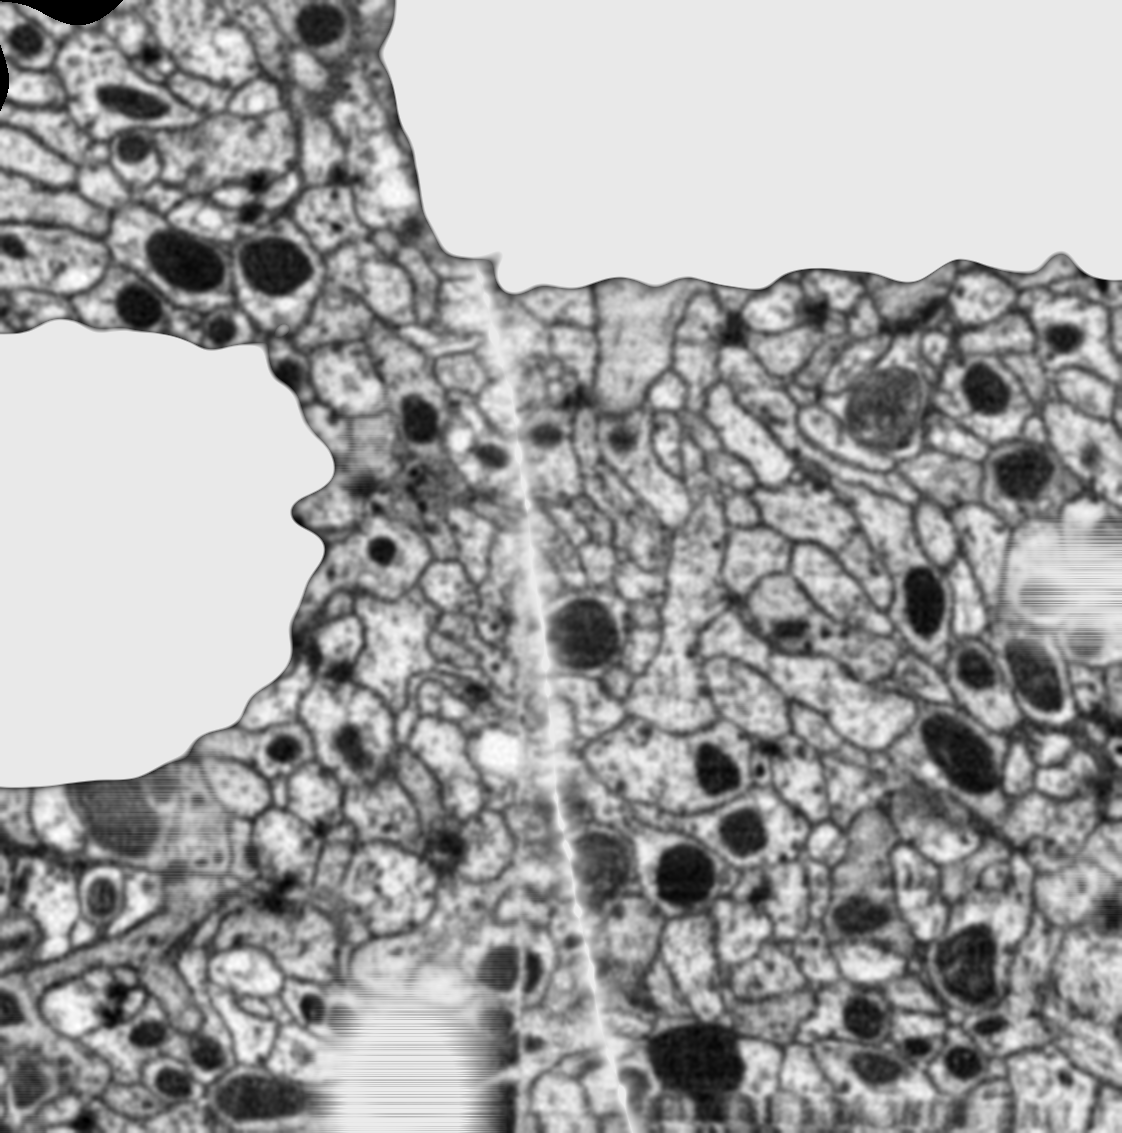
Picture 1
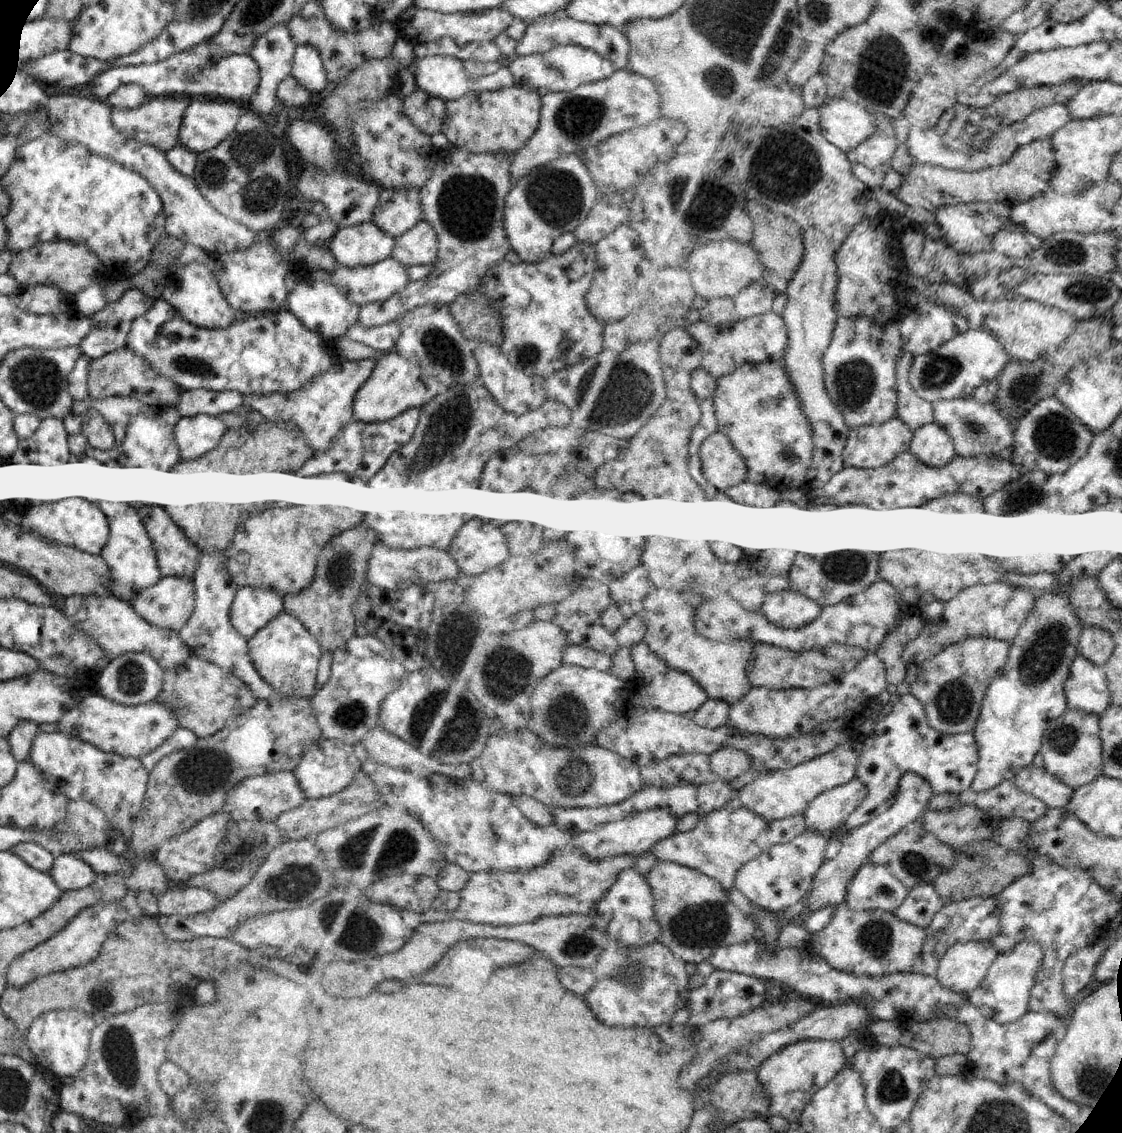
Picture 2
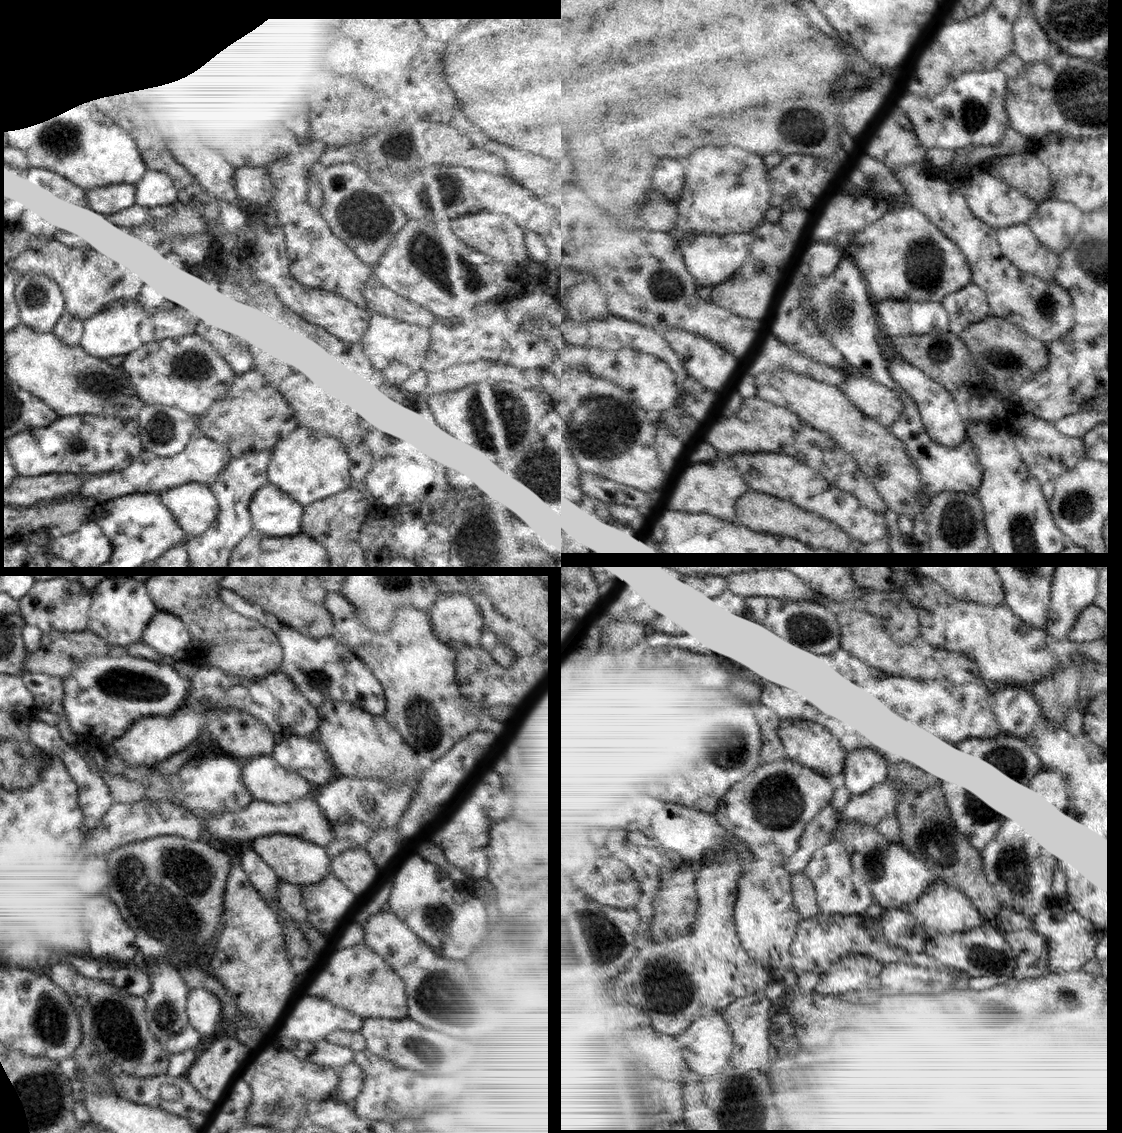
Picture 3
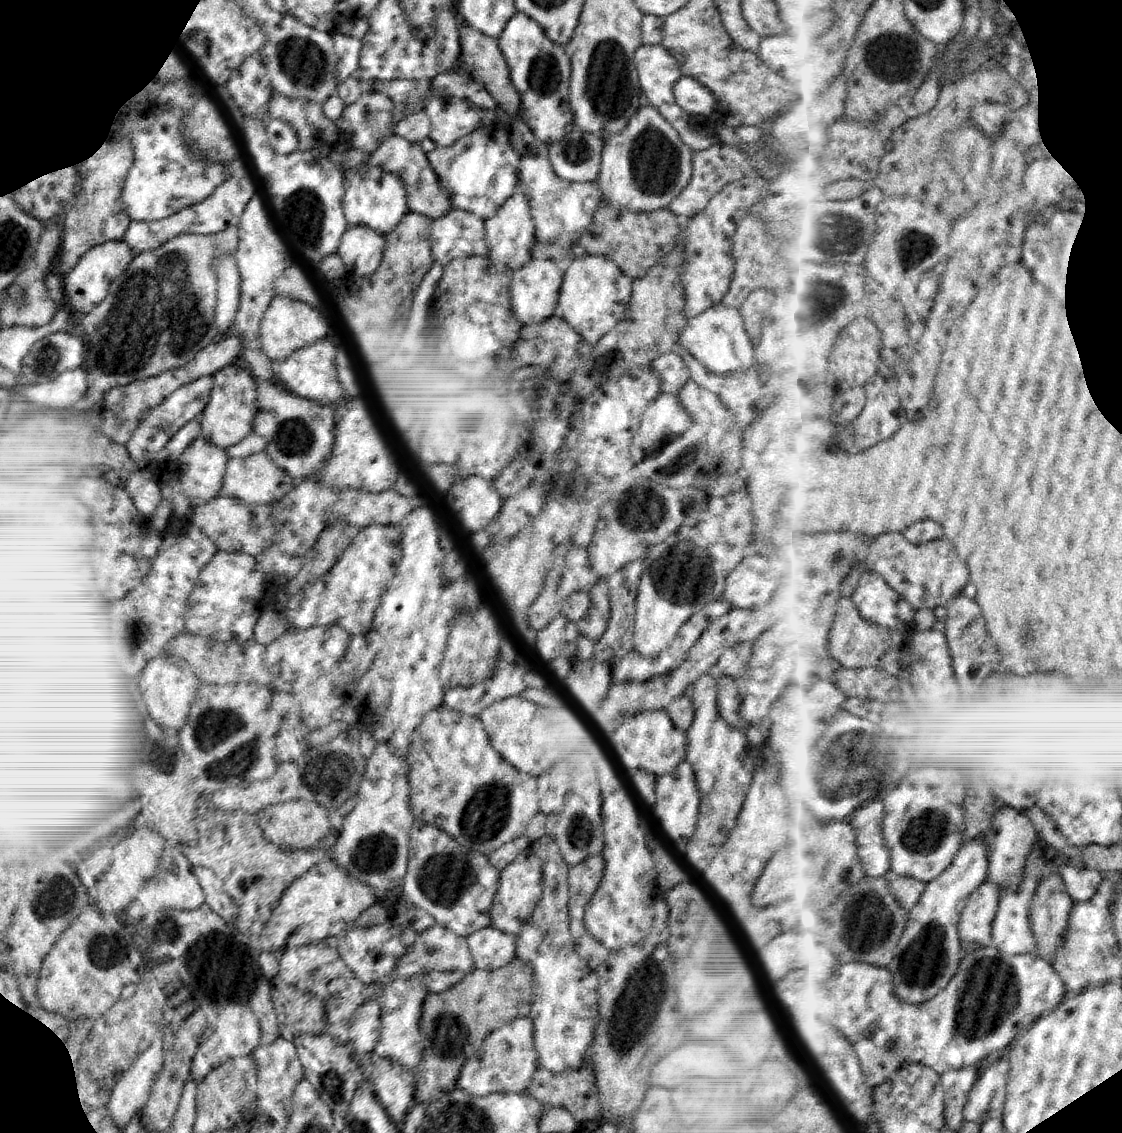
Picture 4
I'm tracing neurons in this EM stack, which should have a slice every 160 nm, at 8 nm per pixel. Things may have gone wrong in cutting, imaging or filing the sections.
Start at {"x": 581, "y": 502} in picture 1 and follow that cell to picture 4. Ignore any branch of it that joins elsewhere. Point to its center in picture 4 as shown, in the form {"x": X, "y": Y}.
{"x": 593, "y": 626}

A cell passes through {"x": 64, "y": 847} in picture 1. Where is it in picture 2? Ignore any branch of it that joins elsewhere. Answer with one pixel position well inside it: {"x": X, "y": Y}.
{"x": 205, "y": 124}

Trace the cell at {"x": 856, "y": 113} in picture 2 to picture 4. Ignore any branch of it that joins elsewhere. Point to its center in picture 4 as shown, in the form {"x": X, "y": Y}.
{"x": 175, "y": 887}

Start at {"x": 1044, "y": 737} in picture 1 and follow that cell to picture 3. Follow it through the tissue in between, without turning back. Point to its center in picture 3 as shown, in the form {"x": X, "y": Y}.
{"x": 1091, "y": 626}

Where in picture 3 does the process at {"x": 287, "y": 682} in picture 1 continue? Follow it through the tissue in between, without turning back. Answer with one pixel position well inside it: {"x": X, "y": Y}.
{"x": 264, "y": 779}

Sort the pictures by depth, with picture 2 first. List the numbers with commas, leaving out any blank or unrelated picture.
2, 3, 4, 1

